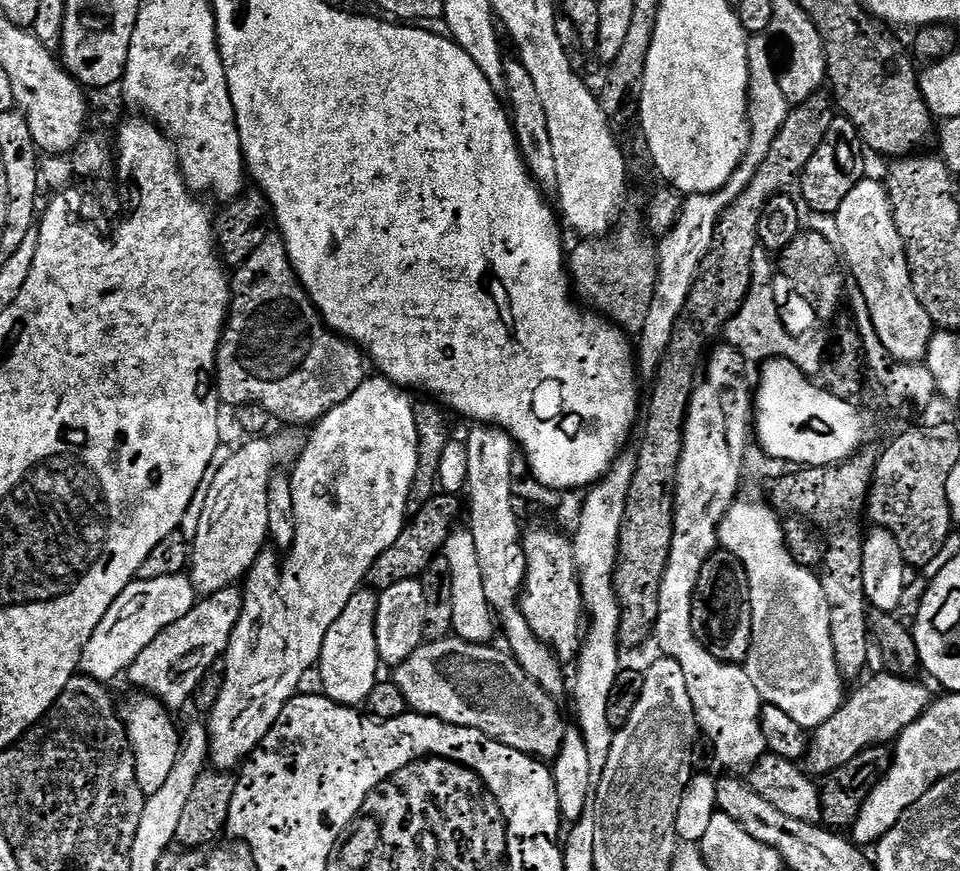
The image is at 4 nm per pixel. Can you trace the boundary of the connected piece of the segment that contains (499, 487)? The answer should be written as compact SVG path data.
M476 426L473 429L473 432L466 436L470 454L470 474L466 489L466 526L474 534L474 546L478 546L478 566L482 566L482 586L486 586L486 598L493 610L498 613L498 624L502 629L502 636L508 639L507 651L511 652L518 666L522 666L522 670L539 688L556 698L564 688L564 672L560 669L561 661L547 644L543 644L536 637L534 630L526 622L524 613L520 611L518 603L524 591L528 559L524 553L522 527L520 528L520 520L516 517L517 493L514 491L514 483L512 484L512 467L516 464L516 456L518 457L516 442L500 428Z

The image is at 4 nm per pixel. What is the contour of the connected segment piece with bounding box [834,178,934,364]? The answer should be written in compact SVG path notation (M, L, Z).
M866 178L846 194L846 202L834 214L836 236L843 263L851 279L862 288L870 306L870 315L882 343L897 362L915 364L928 354L934 325L930 314L922 310L918 294L912 289L912 275L890 206L887 187Z

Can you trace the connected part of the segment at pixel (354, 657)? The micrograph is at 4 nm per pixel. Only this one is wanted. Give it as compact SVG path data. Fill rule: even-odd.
M361 590L354 593L350 602L346 602L346 610L342 610L338 622L330 626L330 634L326 634L326 642L322 642L322 654L318 665L320 684L324 687L321 689L323 695L336 704L363 705L370 690L374 690L378 682L382 665L376 641L377 610L378 596L375 591Z

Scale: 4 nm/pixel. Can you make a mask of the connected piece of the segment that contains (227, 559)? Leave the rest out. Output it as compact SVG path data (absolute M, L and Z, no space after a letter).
M252 438L244 442L248 444L242 445L240 449L237 447L232 457L226 461L226 466L215 469L207 481L206 491L202 496L202 514L198 518L198 530L190 538L190 579L201 597L212 596L223 588L231 588L237 582L243 581L253 562L269 543L270 514L266 514L268 483L288 459L288 463L293 459L294 448L292 452L292 444L288 440L268 439Z

